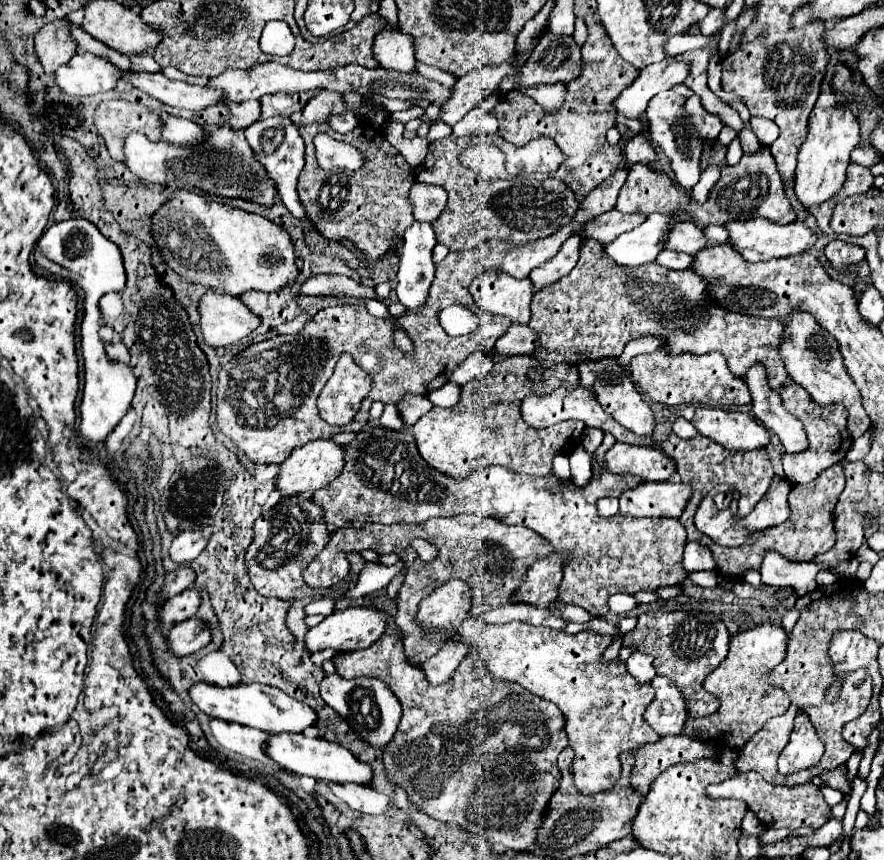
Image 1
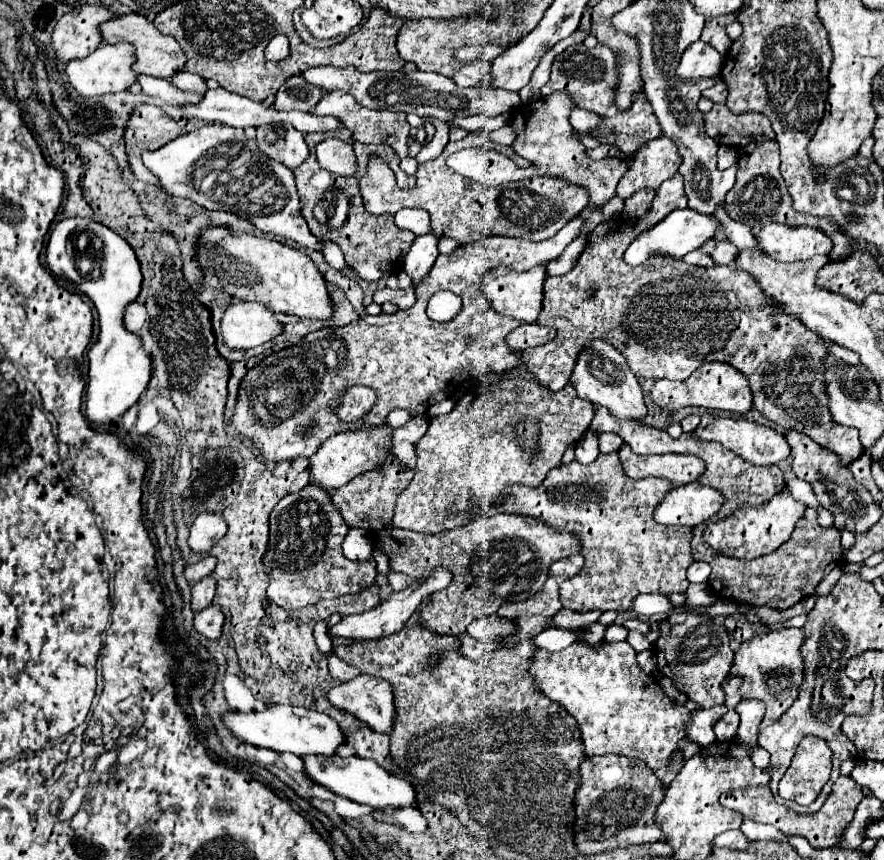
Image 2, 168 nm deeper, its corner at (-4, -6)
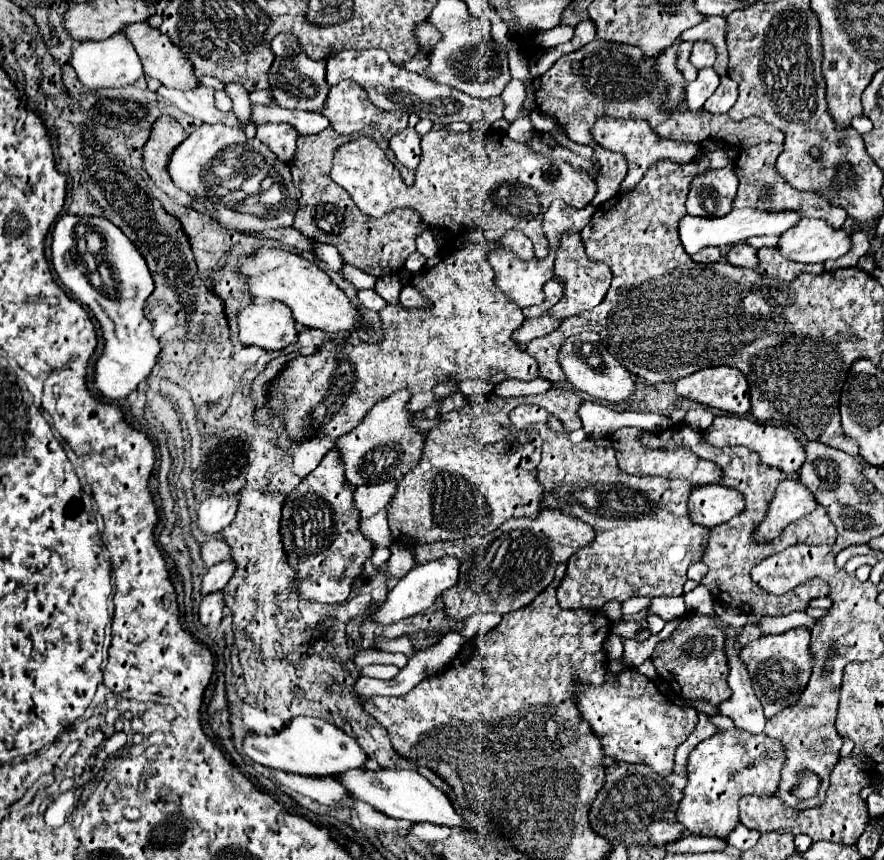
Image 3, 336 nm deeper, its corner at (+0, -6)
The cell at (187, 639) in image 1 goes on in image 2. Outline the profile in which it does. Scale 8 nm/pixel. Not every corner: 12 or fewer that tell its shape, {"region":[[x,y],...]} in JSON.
{"region":[[207,606],[195,612],[195,630],[219,638],[225,616],[221,608]]}

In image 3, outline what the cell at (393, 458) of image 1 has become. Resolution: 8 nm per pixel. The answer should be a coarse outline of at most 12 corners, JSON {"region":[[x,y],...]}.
{"region":[[539,406],[543,508],[587,522],[559,606],[681,596],[709,528],[687,480],[621,472],[609,438],[571,444]]}

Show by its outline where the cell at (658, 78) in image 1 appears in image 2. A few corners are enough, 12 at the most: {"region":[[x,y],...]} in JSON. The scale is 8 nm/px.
{"region":[[699,40],[683,52],[683,80],[717,76],[723,56]]}

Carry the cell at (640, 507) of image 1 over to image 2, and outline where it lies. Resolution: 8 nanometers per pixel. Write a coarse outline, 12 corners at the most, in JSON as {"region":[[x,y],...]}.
{"region":[[691,482],[655,508],[659,524],[697,526],[723,506],[715,488]]}

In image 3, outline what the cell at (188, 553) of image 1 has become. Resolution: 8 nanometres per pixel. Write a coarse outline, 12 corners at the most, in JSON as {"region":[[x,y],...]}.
{"region":[[209,496],[197,526],[213,536],[235,518],[239,496]]}

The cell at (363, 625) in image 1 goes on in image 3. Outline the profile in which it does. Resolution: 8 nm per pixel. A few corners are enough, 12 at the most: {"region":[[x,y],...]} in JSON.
{"region":[[459,560],[411,568],[373,612],[395,624],[429,608],[457,584]]}

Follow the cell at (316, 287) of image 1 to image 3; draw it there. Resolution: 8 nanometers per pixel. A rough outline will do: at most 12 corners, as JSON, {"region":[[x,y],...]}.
{"region":[[411,284],[401,288],[399,302],[407,308],[431,306]]}

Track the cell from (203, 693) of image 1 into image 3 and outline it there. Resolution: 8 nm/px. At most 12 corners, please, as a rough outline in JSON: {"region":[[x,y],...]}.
{"region":[[295,716],[243,738],[263,766],[309,776],[365,768],[355,738]]}

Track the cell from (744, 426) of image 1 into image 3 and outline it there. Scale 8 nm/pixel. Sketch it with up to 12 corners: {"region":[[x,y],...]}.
{"region":[[717,416],[701,432],[711,446],[745,446],[787,474],[805,462],[787,428]]}

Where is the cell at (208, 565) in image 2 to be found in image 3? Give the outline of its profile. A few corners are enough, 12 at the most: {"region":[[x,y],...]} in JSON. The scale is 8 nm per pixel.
{"region":[[223,540],[205,542],[203,562],[211,568],[229,560],[229,546]]}

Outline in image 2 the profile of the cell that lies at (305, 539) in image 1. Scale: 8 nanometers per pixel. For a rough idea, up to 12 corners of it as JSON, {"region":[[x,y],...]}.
{"region":[[309,484],[271,512],[267,598],[285,610],[357,594],[349,526]]}

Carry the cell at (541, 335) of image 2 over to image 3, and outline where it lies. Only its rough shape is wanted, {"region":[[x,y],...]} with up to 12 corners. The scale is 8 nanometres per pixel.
{"region":[[579,232],[561,236],[555,276],[565,282],[547,314],[515,330],[525,346],[551,334],[563,318],[595,308],[611,278],[587,260]]}

